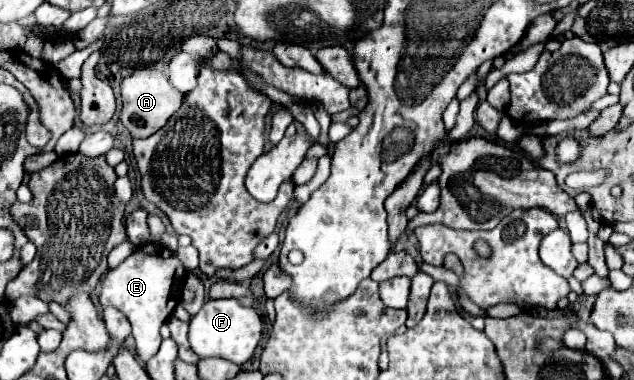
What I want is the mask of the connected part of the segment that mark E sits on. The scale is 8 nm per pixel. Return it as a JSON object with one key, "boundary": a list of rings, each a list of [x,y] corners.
{"boundary":[[[150,242],[136,248],[122,264],[110,270],[102,280],[100,304],[102,308],[112,306],[126,314],[126,318],[132,324],[132,336],[136,340],[136,356],[142,364],[148,362],[148,358],[152,358],[160,348],[160,326],[172,316],[174,308],[180,302],[178,290],[180,280],[184,280],[184,276],[186,270],[182,262],[176,258],[176,254],[156,242]]]}

